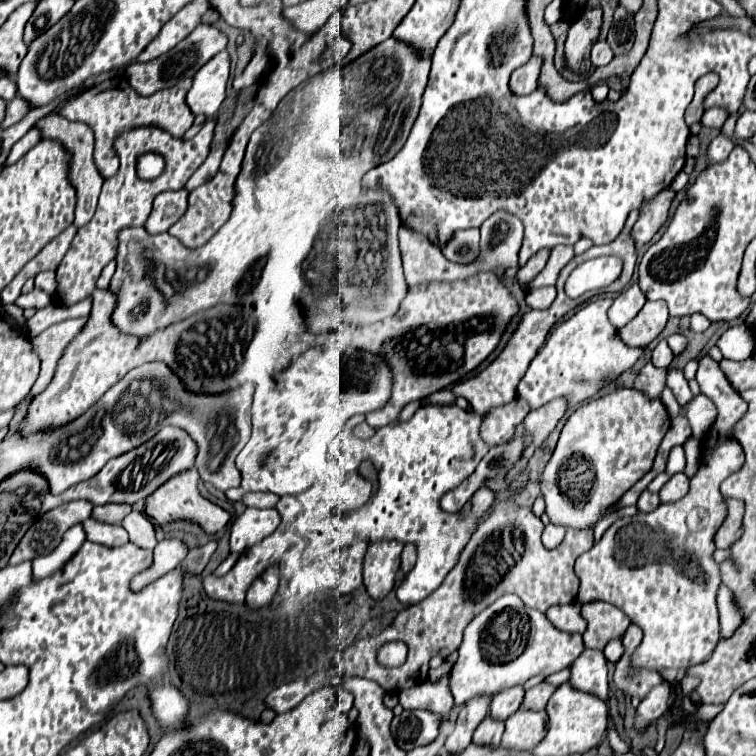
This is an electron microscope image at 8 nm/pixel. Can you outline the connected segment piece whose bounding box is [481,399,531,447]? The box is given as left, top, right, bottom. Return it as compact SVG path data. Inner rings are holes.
M515 399L515 403L507 403L505 407L499 407L497 411L491 411L489 415L483 417L481 439L489 447L507 443L513 437L515 427L525 419L525 415L529 411L531 411L529 405L521 403L521 399Z

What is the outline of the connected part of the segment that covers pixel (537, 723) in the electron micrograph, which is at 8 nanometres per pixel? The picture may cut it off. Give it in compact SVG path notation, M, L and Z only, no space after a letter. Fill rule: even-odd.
M519 709L505 721L505 733L501 739L501 747L531 751L547 731L547 715L545 711L525 711Z

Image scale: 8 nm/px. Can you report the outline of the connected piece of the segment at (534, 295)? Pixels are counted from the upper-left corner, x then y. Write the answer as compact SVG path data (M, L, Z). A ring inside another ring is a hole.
M541 287L541 289L531 291L531 293L527 295L527 305L529 305L531 309L547 309L547 307L553 303L555 295L557 295L555 287Z

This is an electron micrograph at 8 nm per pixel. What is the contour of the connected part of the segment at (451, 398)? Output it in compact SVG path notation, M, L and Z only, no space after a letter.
M447 387L447 389L441 389L441 391L437 391L437 393L433 393L429 399L431 399L431 403L435 403L435 405L455 403L455 395L449 391L449 387Z

